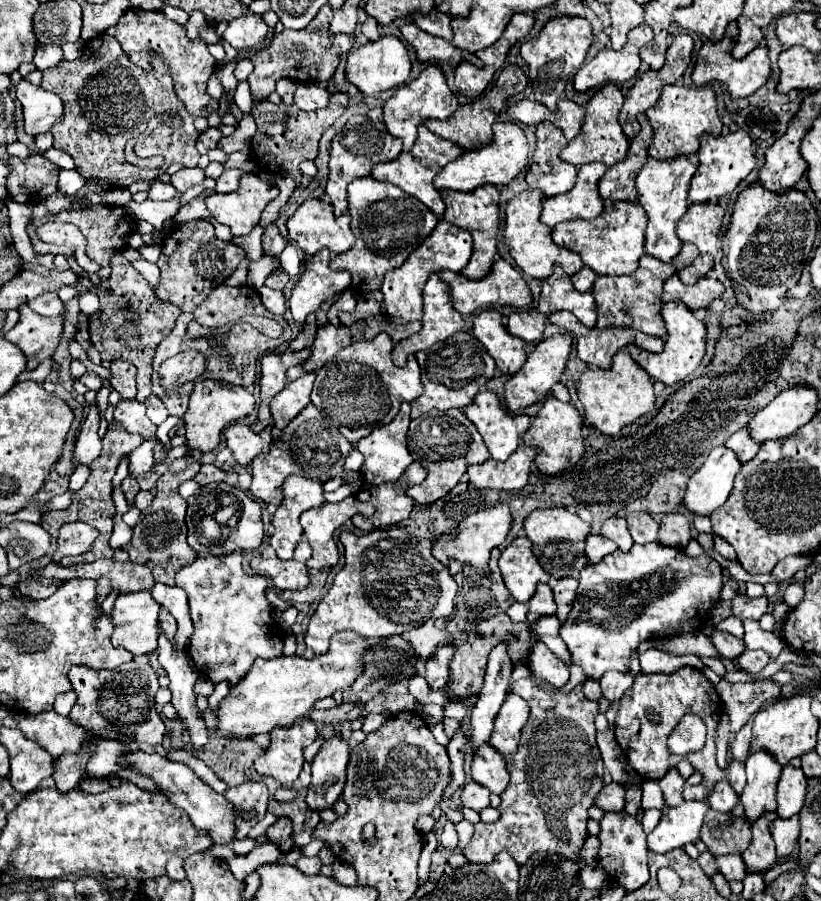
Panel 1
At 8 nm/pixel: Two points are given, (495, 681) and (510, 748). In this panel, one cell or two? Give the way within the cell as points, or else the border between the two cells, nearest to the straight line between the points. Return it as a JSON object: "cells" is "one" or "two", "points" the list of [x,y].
{"cells":"two","points":[[488,743],[490,736],[493,732],[493,725],[496,716],[498,715],[500,708],[503,706],[504,700],[507,698],[507,695]]}

